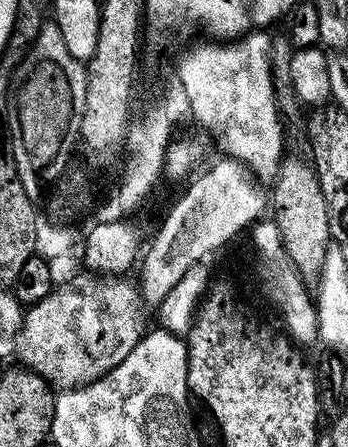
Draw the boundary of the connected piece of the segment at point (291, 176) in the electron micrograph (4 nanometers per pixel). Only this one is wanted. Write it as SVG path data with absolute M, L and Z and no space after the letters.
M283 158L282 164L278 166L278 175L272 180L271 187L274 188L268 191L268 207L271 212L274 210L272 222L280 233L280 241L294 262L294 267L303 280L314 281L322 273L326 248L331 246L332 240L324 193L313 166L303 159Z

